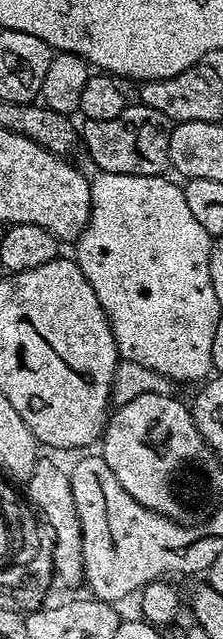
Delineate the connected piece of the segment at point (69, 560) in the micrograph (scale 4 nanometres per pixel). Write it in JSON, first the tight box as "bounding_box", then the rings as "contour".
{"bounding_box":[25,456,85,588],"contour":[[[47,456],[40,457],[39,463],[37,463],[36,466],[33,468],[33,476],[29,476],[29,480],[25,484],[25,497],[28,501],[28,503],[30,503],[30,505],[32,507],[34,507],[34,509],[36,511],[38,511],[38,513],[41,515],[41,518],[42,518],[41,513],[43,513],[44,519],[42,518],[42,521],[45,523],[45,526],[46,526],[45,521],[47,521],[48,528],[51,529],[53,533],[55,533],[55,550],[53,549],[53,557],[55,559],[56,575],[58,575],[59,578],[66,581],[69,586],[72,586],[74,588],[78,587],[80,585],[80,583],[82,583],[84,581],[84,578],[85,578],[85,547],[83,544],[83,529],[81,528],[81,524],[79,523],[79,517],[77,516],[77,504],[73,504],[73,488],[71,487],[70,473],[68,473],[68,471],[66,469],[62,470],[62,468],[59,467],[57,463],[50,462],[50,460],[47,459]]]}

